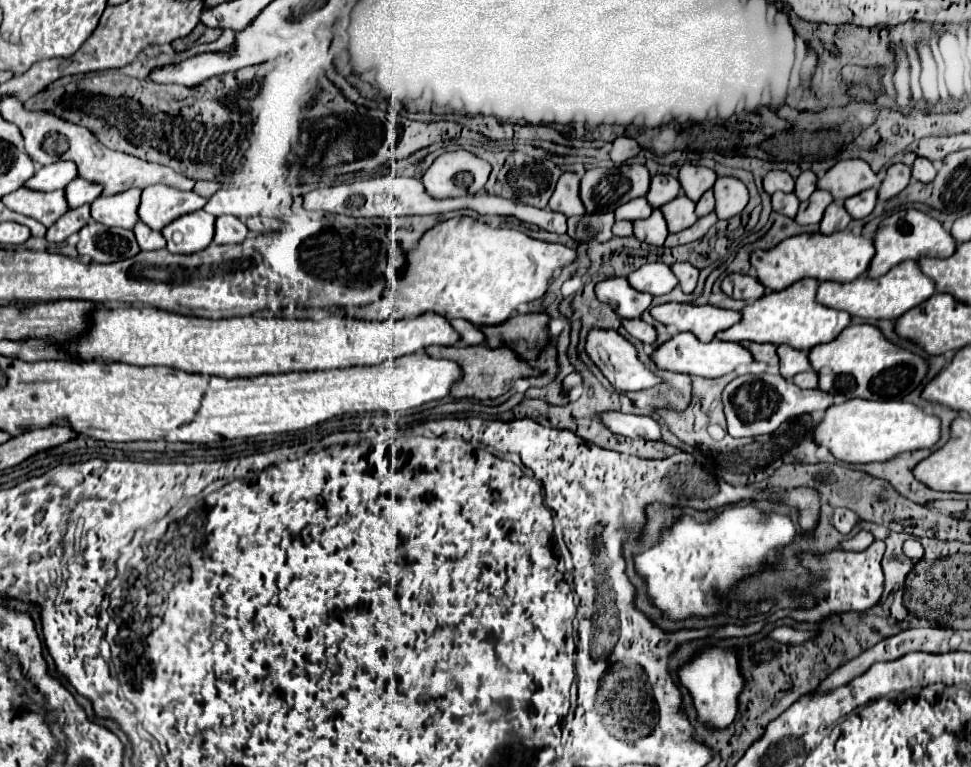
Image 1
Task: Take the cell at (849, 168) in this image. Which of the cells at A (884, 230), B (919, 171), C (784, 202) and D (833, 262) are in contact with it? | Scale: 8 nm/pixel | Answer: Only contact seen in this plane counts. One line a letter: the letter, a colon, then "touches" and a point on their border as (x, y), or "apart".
A: apart
B: apart
C: apart
D: apart

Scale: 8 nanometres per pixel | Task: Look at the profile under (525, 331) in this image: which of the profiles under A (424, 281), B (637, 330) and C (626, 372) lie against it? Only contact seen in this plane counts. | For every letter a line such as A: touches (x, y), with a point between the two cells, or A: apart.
A: touches (498, 323)
B: apart
C: apart

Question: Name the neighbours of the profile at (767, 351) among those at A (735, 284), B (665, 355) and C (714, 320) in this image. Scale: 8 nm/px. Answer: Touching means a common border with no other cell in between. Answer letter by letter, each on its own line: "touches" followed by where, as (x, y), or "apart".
A: apart
B: touches (750, 354)
C: apart

